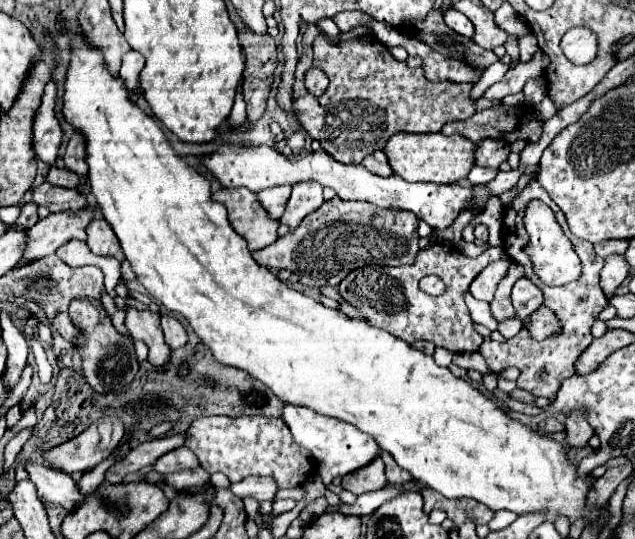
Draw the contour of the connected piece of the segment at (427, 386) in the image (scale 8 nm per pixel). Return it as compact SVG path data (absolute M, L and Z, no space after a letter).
M78 33L72 39L72 59L70 59L70 69L66 75L66 85L64 85L64 117L78 129L84 133L86 137L86 161L88 161L88 177L90 177L90 187L92 187L92 195L96 197L96 203L104 215L104 219L110 223L110 227L114 229L126 259L130 261L138 283L142 283L146 287L146 291L158 301L162 303L166 309L180 313L182 317L186 317L186 321L192 325L194 333L202 339L202 343L212 351L214 361L222 363L222 365L232 365L238 367L242 371L246 371L250 377L260 379L264 385L268 385L272 389L272 393L282 399L284 403L292 403L292 405L302 405L308 407L320 415L328 415L328 417L336 417L340 421L346 421L354 427L358 427L362 433L368 433L382 451L388 451L394 461L406 469L414 479L422 481L424 485L428 485L430 489L442 493L448 499L462 499L462 497L470 497L476 499L484 505L488 505L490 509L498 511L498 509L508 509L514 511L518 515L522 513L532 513L532 511L546 511L548 521L554 521L558 515L568 515L570 521L574 521L576 517L584 517L588 523L598 521L598 517L608 515L608 505L602 505L598 509L594 509L592 513L588 513L584 509L584 501L586 501L586 493L592 487L592 481L588 477L576 477L576 465L568 459L566 451L562 445L558 445L554 439L548 439L546 435L522 425L516 419L510 419L500 407L496 407L494 401L490 401L486 395L482 395L478 389L474 389L468 381L454 377L450 373L448 367L438 367L434 363L432 357L420 353L418 349L414 349L410 343L406 343L400 337L390 335L384 329L372 327L366 321L358 321L358 319L350 319L348 315L344 315L338 309L328 309L324 307L320 301L292 289L288 283L280 281L270 269L266 269L264 265L258 265L256 259L252 257L244 237L240 237L232 225L228 223L228 215L226 215L226 207L222 203L212 201L210 197L210 183L208 179L204 179L196 169L192 169L190 165L186 165L180 155L170 147L168 139L164 137L162 129L158 123L154 123L152 117L148 117L136 103L132 103L128 99L128 89L124 87L124 81L118 77L114 79L102 59L102 53L96 51L94 47L90 47L82 35Z

